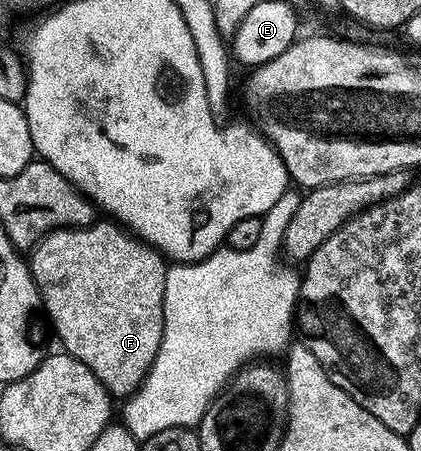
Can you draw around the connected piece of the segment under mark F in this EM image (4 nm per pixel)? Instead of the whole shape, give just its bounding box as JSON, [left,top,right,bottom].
[29,221,168,397]

